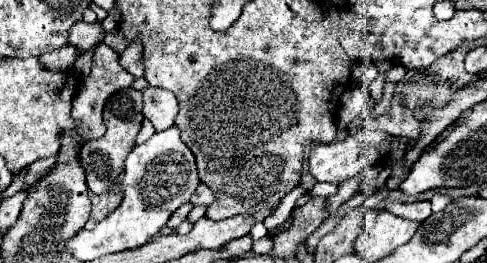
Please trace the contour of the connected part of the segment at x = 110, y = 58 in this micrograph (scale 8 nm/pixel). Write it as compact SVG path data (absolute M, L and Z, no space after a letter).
M99 44L95 48L95 56L93 56L93 68L91 68L91 76L85 78L81 84L79 84L79 92L75 92L73 96L73 108L71 108L71 116L75 118L75 122L79 122L79 128L83 128L83 132L79 132L81 136L81 144L87 142L87 140L97 140L105 134L105 124L103 124L103 118L101 118L101 112L103 112L103 106L107 102L107 98L121 90L121 88L129 88L131 82L135 78L123 70L119 66L119 56L117 52L113 52L109 46L105 44Z

